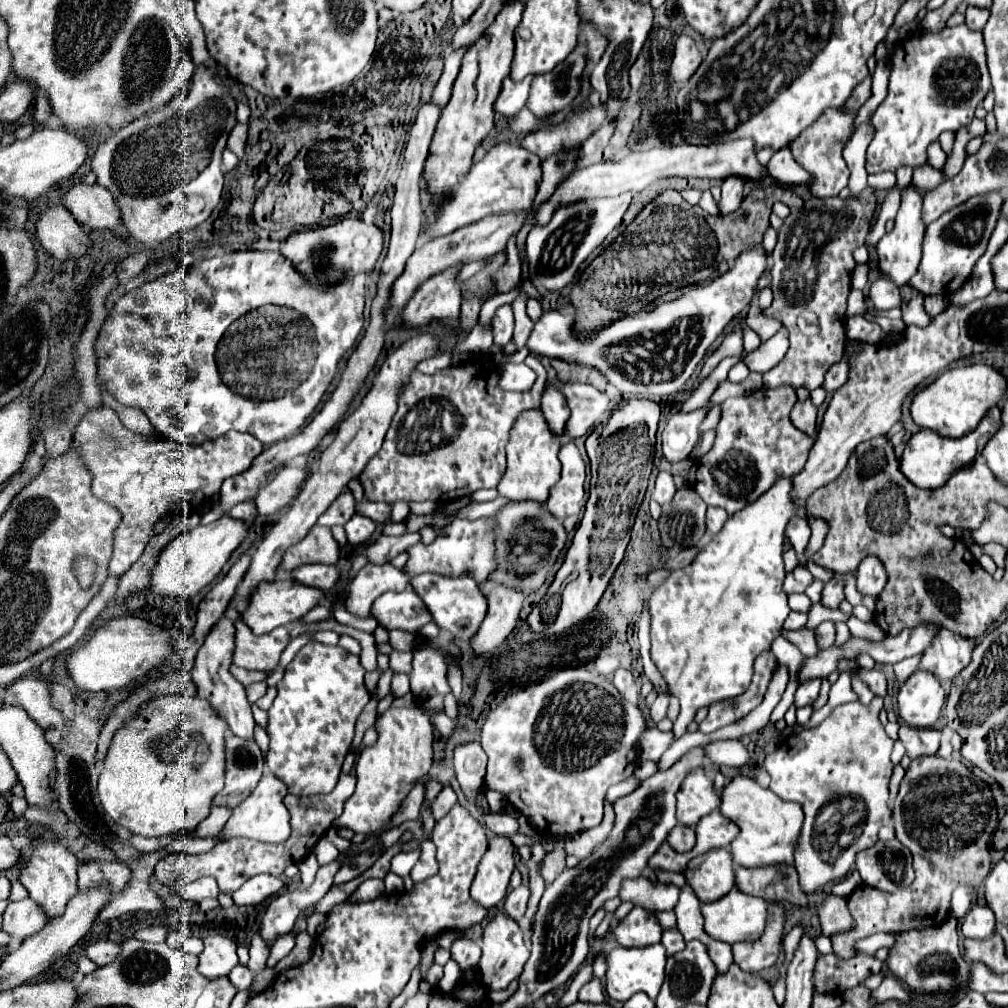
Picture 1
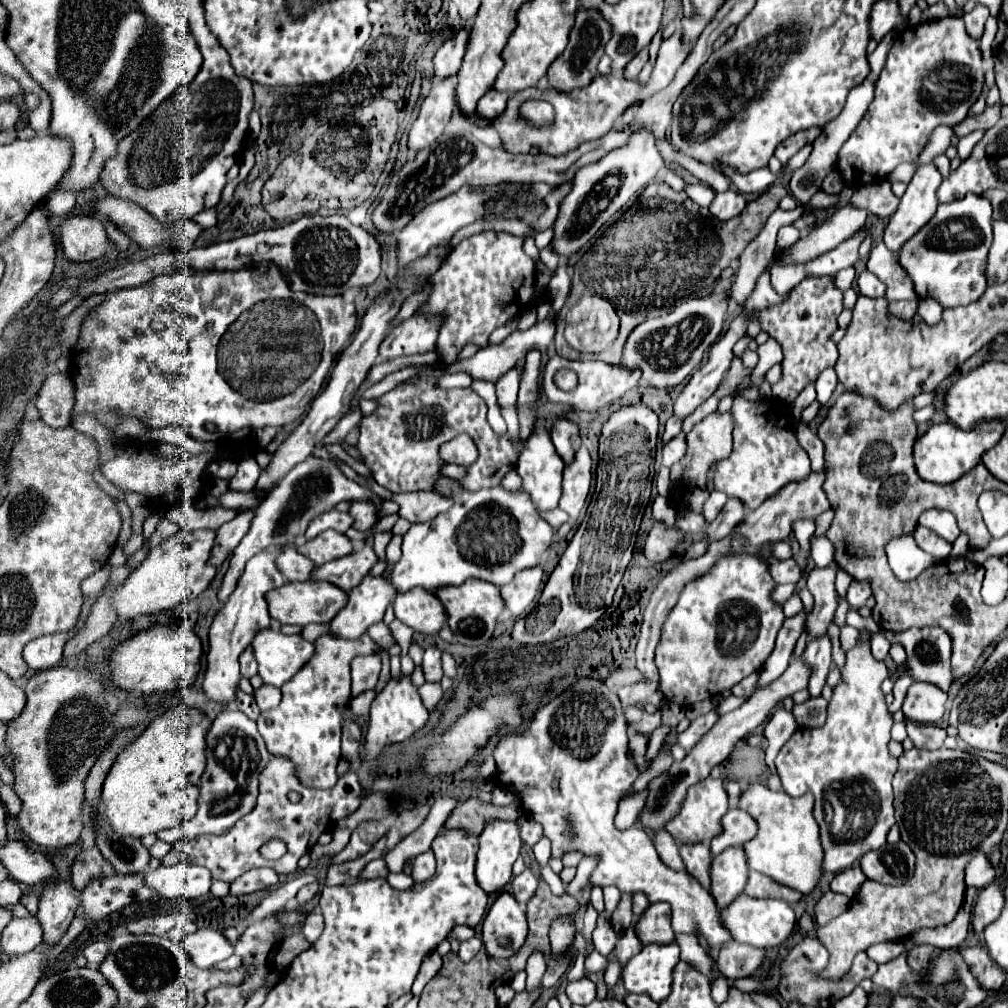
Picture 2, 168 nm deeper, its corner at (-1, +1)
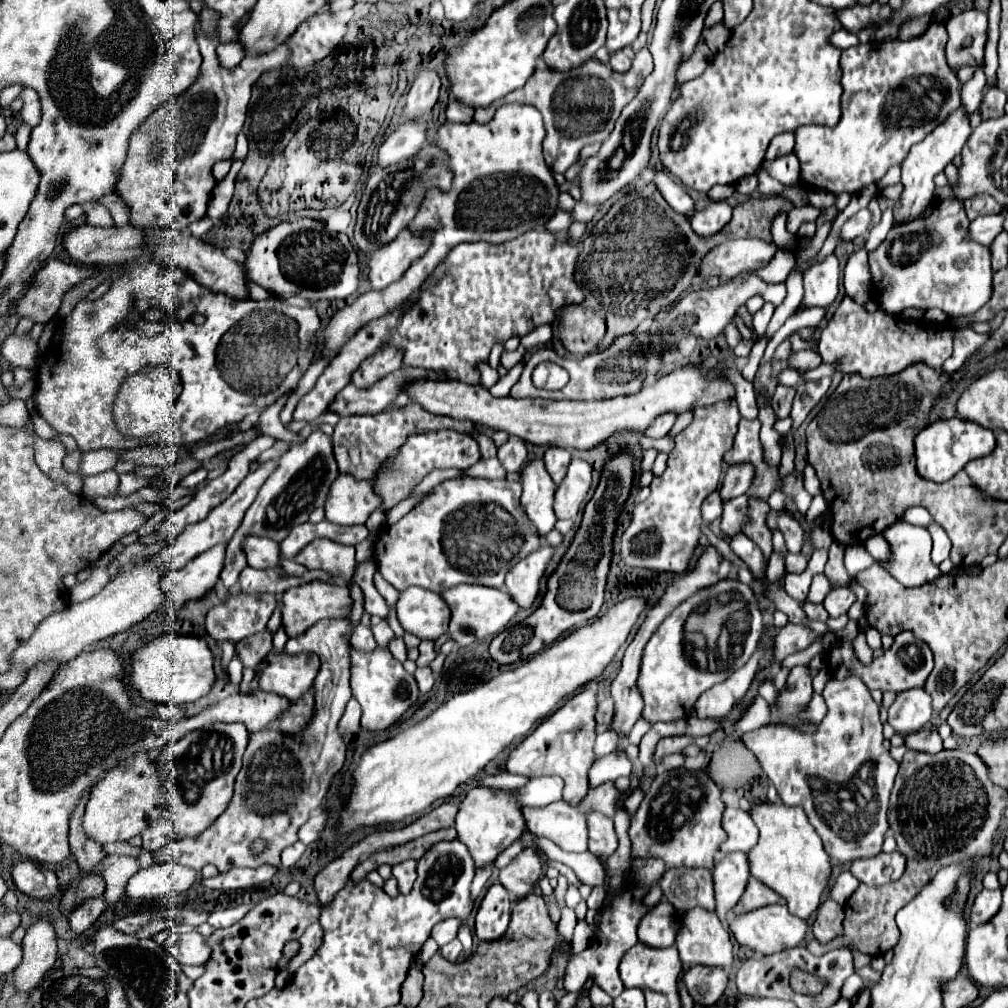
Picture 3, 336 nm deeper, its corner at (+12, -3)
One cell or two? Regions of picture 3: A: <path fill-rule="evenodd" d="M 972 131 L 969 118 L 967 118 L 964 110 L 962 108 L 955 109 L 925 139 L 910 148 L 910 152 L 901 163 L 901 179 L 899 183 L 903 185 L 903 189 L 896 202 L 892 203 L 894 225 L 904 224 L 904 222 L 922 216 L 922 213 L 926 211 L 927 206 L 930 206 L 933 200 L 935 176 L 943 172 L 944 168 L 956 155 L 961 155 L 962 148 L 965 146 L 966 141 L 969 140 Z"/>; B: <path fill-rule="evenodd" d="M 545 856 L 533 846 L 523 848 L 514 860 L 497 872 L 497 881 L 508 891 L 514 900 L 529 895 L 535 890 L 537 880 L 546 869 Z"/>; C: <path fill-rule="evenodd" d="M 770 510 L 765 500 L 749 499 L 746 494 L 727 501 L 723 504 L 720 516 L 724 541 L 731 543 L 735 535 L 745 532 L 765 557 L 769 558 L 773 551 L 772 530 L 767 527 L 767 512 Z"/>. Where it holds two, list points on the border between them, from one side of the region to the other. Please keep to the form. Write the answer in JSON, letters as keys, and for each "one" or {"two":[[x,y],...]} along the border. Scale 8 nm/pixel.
{"A":"one","B":"one","C":{"two":[[749,499],[747,512],[749,520],[742,528],[743,531]]}}

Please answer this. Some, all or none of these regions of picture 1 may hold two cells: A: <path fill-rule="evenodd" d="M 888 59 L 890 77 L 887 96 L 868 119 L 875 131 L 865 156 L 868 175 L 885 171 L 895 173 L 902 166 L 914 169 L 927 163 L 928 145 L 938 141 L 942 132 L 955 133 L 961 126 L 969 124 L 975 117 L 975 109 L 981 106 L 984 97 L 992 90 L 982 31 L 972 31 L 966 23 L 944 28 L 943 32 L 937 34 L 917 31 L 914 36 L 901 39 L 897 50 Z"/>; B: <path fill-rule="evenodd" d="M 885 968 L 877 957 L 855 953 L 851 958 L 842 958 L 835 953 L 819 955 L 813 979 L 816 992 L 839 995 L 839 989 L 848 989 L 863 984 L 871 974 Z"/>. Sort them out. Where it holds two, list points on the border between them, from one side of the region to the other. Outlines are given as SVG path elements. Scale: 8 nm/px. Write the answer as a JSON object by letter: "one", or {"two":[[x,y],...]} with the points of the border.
{"A":"one","B":"one"}

